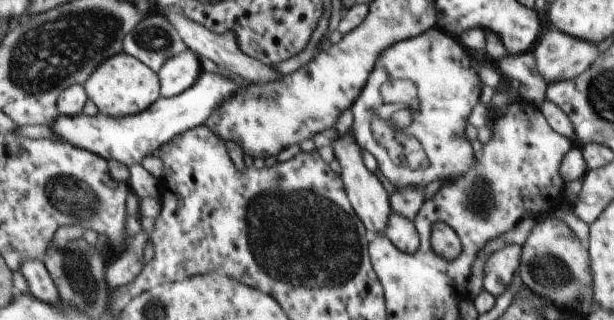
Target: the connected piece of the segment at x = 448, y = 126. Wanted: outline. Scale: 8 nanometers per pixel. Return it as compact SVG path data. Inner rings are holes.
M427 30L425 34L421 34L421 38L409 38L409 42L397 42L380 55L363 93L349 108L355 119L351 129L357 144L375 157L379 165L378 170L397 189L405 189L408 186L425 188L428 183L437 182L438 179L447 184L462 178L477 165L477 160L481 159L481 154L477 154L477 146L473 146L473 142L469 141L469 130L465 130L467 122L461 122L471 114L479 102L479 92L481 92L479 76L465 48L439 30ZM397 78L411 80L417 86L419 109L413 111L415 114L405 106L381 100L381 94L377 92L379 86Z

